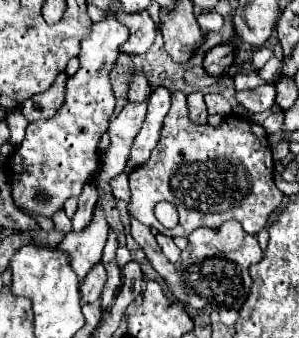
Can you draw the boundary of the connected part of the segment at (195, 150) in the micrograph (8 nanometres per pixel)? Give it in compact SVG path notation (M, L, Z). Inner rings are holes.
M173 91L171 111L163 123L163 133L157 147L151 151L147 163L139 165L129 175L131 201L129 211L145 225L155 227L161 235L167 237L187 237L199 227L219 227L229 219L237 219L249 235L259 233L267 227L271 213L275 213L283 201L283 193L273 183L273 157L265 129L245 117L227 115L221 125L213 127L209 123L191 123L187 115L187 95L183 91ZM159 201L171 201L179 211L179 223L173 229L165 229L153 215L153 207Z

